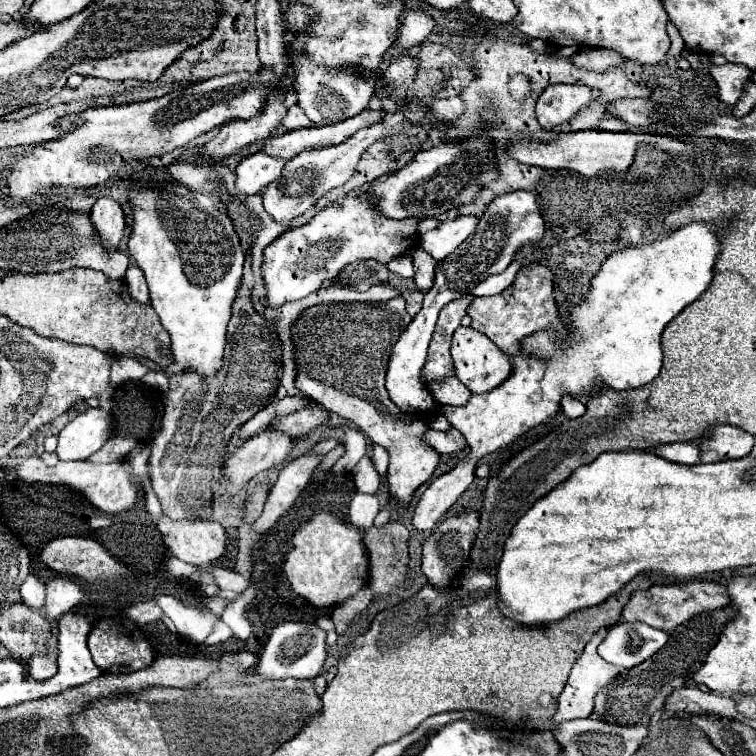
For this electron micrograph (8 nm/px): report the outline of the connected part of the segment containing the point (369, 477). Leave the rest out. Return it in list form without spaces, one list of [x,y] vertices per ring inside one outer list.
[[[363,457],[355,467],[353,467],[353,477],[355,477],[355,487],[359,493],[377,493],[379,489],[379,473],[375,471],[373,463],[369,457]]]

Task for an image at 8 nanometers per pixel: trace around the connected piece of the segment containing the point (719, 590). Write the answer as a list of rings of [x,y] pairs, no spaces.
[[[687,581],[687,583],[673,583],[673,585],[653,585],[645,591],[635,591],[629,599],[629,603],[623,607],[623,619],[625,621],[641,621],[645,625],[651,625],[655,629],[661,629],[665,633],[673,631],[677,625],[685,623],[693,615],[699,615],[703,611],[715,611],[729,603],[729,595],[721,583],[713,581]]]

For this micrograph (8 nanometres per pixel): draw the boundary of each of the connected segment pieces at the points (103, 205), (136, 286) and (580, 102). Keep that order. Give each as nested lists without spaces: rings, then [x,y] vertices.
[[[101,197],[95,201],[91,211],[91,221],[99,231],[99,239],[103,245],[115,249],[123,237],[125,229],[125,215],[119,203],[111,197]]]
[[[137,265],[127,267],[127,271],[125,271],[125,281],[127,281],[129,291],[131,291],[131,297],[133,297],[135,301],[139,301],[139,303],[149,303],[149,289],[147,289],[143,271],[141,271]]]
[[[551,85],[537,101],[537,119],[545,131],[551,131],[553,125],[569,121],[597,95],[599,91],[583,85]]]

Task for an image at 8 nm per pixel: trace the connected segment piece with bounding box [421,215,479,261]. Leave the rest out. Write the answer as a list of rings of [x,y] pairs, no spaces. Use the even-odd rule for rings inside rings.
[[[461,215],[449,221],[439,223],[437,229],[427,231],[421,237],[421,247],[435,259],[441,261],[449,253],[453,253],[477,227],[479,217],[473,215]]]

